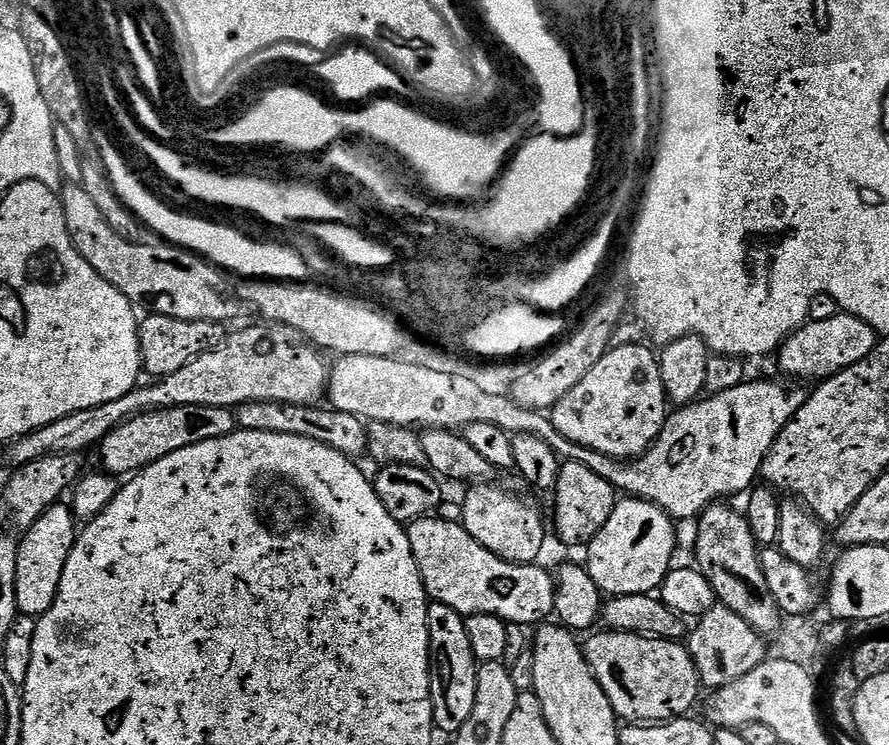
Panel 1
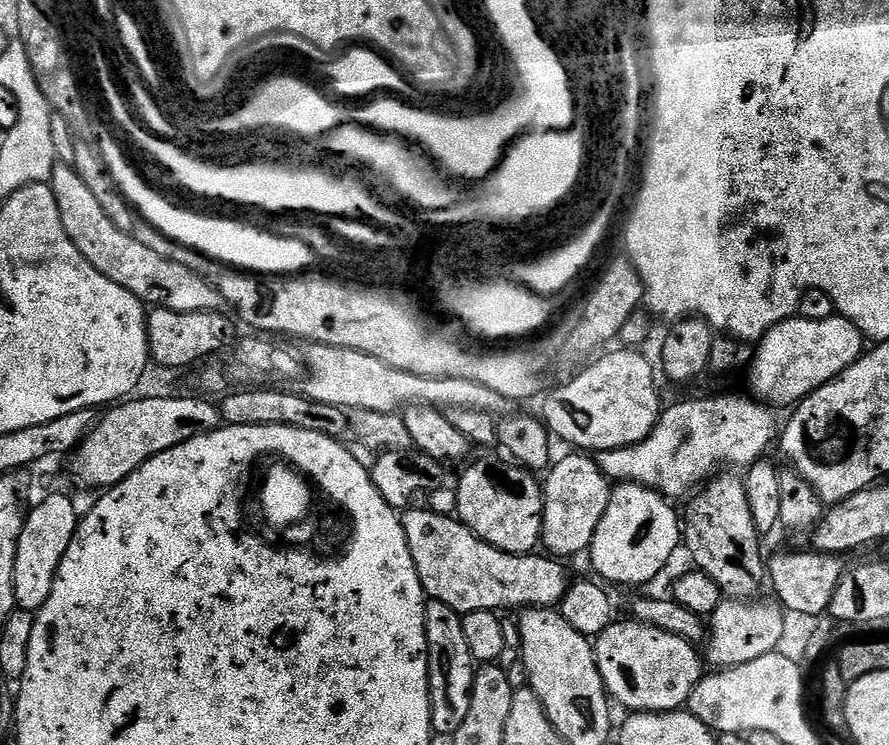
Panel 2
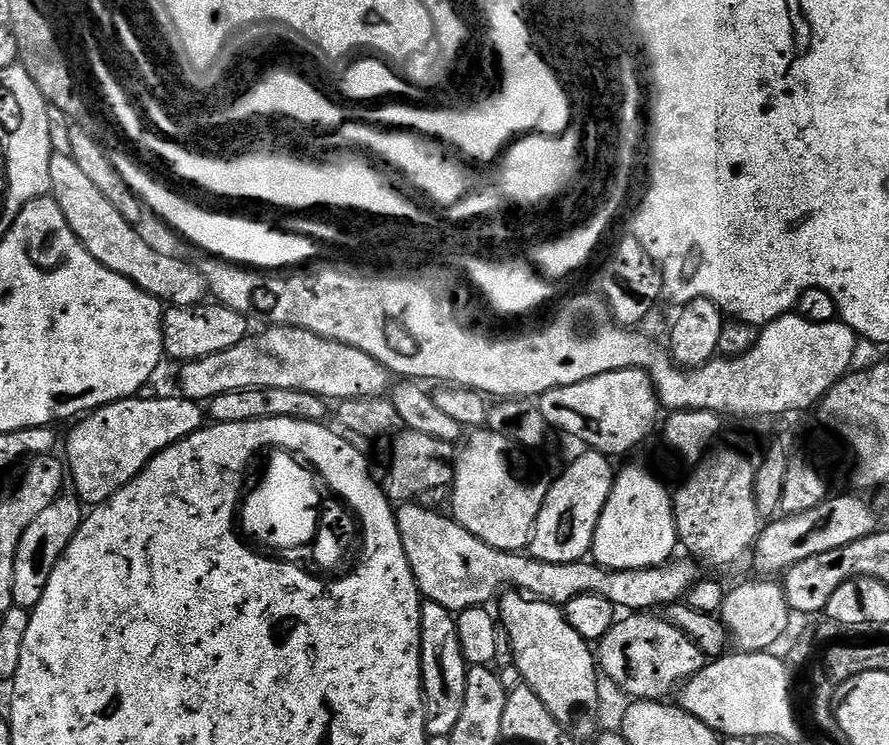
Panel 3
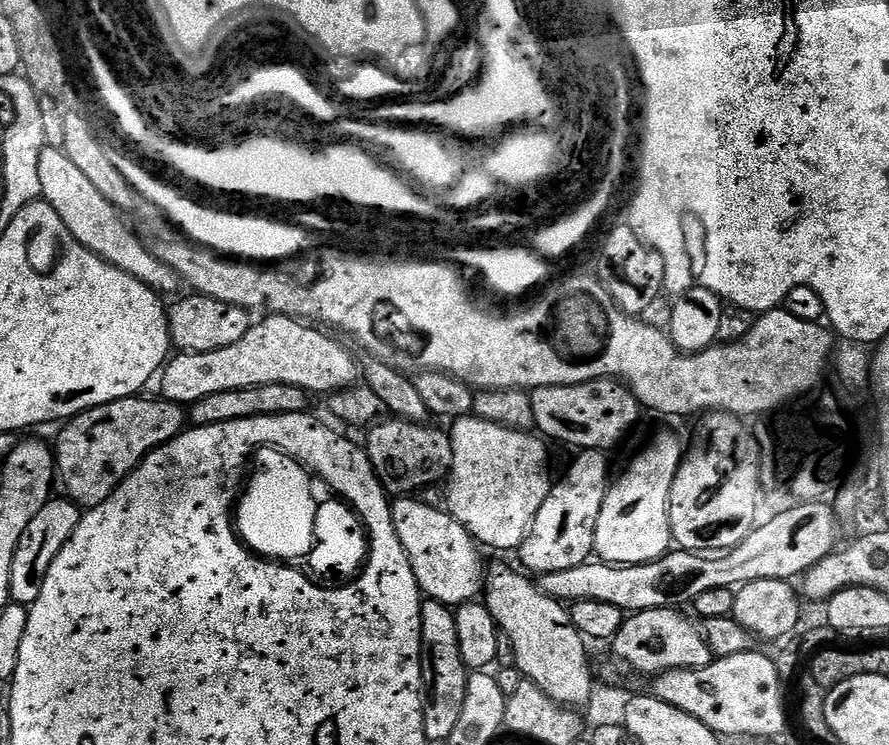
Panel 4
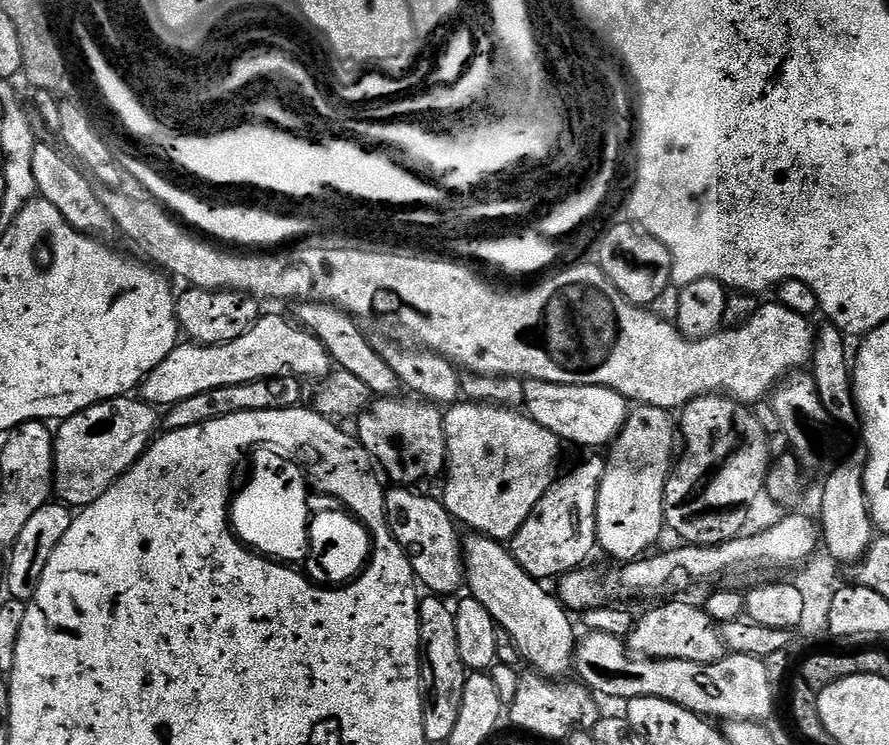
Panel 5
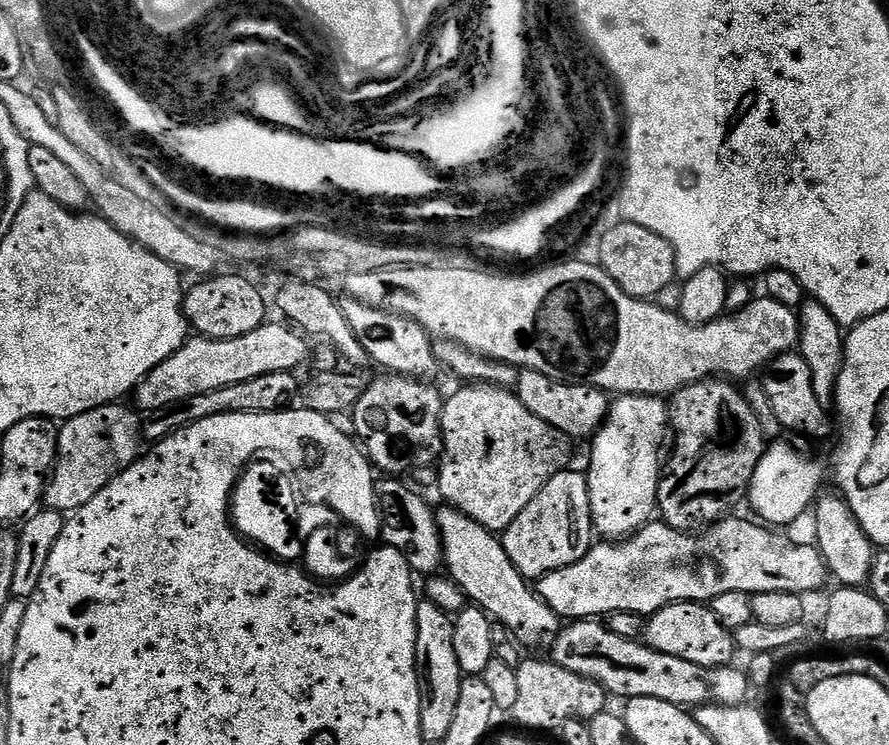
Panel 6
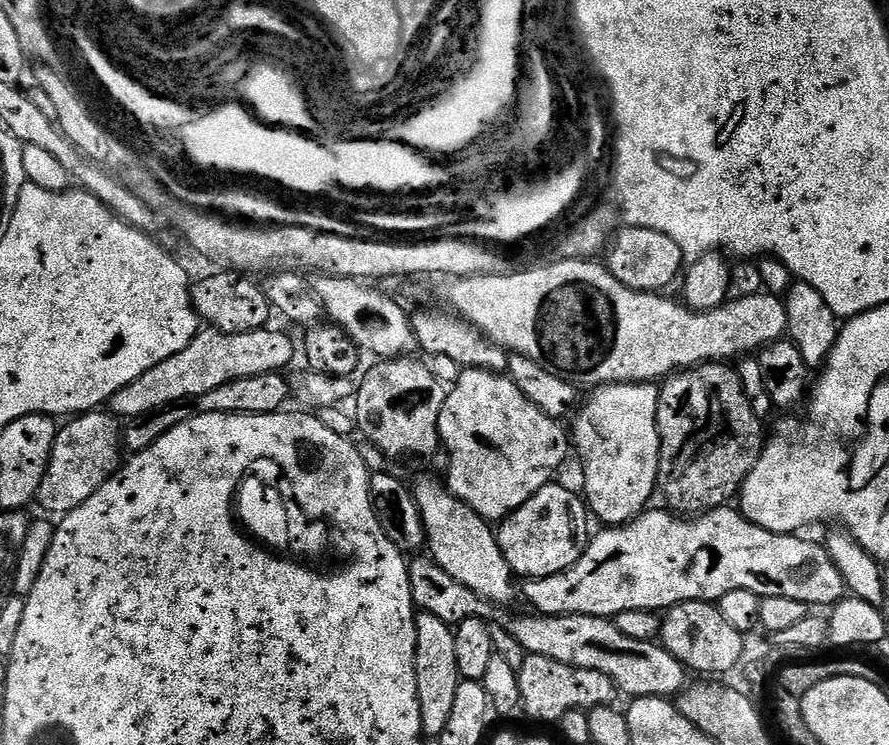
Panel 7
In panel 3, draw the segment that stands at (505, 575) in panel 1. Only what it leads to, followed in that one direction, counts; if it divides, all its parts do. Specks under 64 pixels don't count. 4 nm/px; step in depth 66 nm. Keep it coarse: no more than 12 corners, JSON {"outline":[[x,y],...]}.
{"outline":[[420,502],[398,534],[421,597],[453,614],[519,590],[625,613],[681,603],[701,565],[613,572],[494,550]]}

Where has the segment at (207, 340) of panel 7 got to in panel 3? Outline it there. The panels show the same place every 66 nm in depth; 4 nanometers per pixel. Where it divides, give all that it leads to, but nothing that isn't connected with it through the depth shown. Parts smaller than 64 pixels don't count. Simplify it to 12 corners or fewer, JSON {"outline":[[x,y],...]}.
{"outline":[[265,327],[190,360],[179,395],[247,388],[329,402],[381,396],[370,354],[301,328]]}

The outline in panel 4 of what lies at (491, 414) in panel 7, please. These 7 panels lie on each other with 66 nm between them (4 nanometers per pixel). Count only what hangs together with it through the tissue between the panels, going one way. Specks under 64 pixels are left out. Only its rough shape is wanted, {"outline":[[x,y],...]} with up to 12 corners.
{"outline":[[451,427],[446,511],[477,545],[519,549],[554,483],[545,441]]}

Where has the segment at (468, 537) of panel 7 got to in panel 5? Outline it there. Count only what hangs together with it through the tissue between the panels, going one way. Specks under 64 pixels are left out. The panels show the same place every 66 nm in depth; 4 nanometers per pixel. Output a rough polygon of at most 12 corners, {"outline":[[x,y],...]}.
{"outline":[[463,541],[471,599],[531,671],[564,678],[569,609],[501,541]]}

